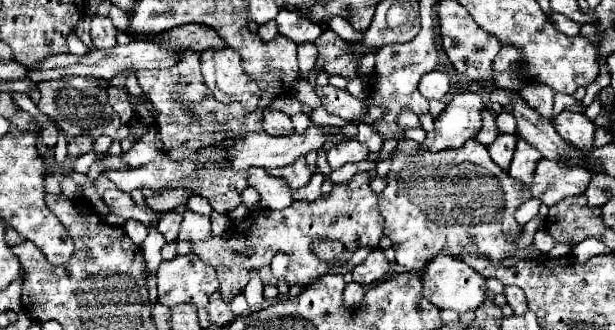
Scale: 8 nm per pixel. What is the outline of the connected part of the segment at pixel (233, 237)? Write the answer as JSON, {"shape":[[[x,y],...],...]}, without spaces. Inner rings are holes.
{"shape":[[[356,172],[348,182],[334,184],[332,192],[328,196],[322,196],[314,202],[292,202],[284,210],[254,210],[250,212],[242,222],[232,224],[222,236],[210,236],[210,218],[208,216],[194,214],[186,210],[182,216],[182,228],[180,228],[180,240],[186,240],[192,244],[192,252],[202,258],[202,262],[216,268],[220,278],[220,296],[230,300],[244,292],[246,284],[250,282],[250,272],[258,272],[262,284],[276,284],[278,278],[270,272],[270,260],[274,254],[284,252],[290,256],[286,282],[288,284],[302,284],[308,286],[310,282],[324,276],[328,262],[318,260],[318,256],[312,252],[314,240],[336,240],[346,246],[348,252],[358,250],[360,246],[372,246],[376,248],[382,230],[384,230],[384,218],[378,212],[378,200],[376,194],[370,190],[370,174],[368,172]]]}

